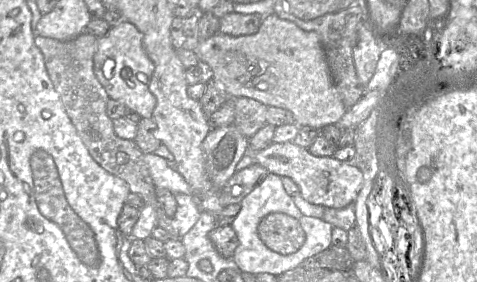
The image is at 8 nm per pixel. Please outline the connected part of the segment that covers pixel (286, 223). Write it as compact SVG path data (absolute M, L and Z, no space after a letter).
M282 212L264 216L258 225L257 233L268 249L285 256L297 252L306 239L299 220Z

